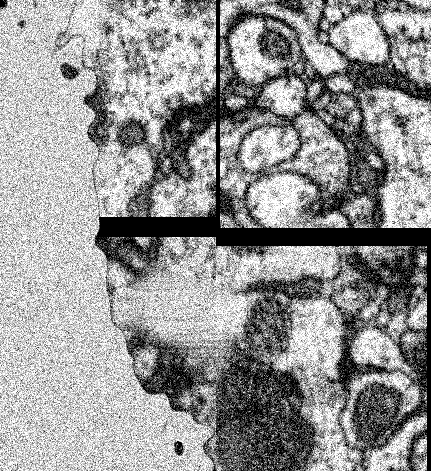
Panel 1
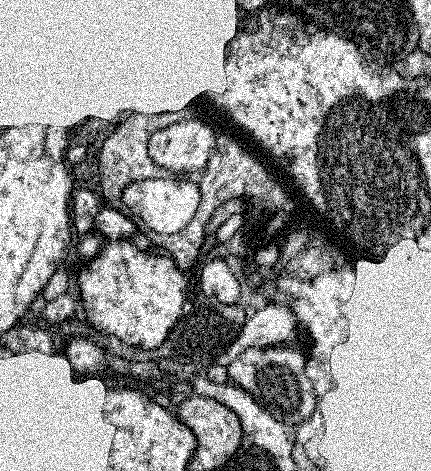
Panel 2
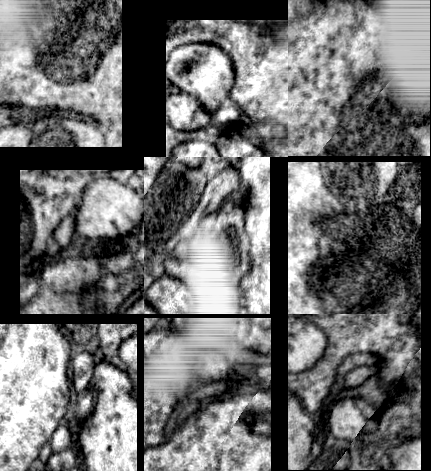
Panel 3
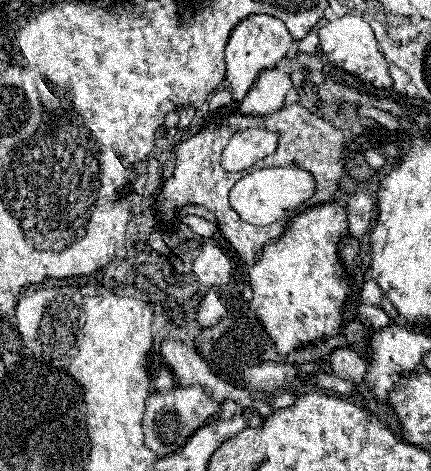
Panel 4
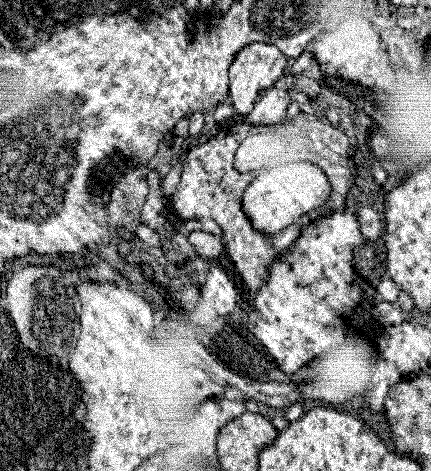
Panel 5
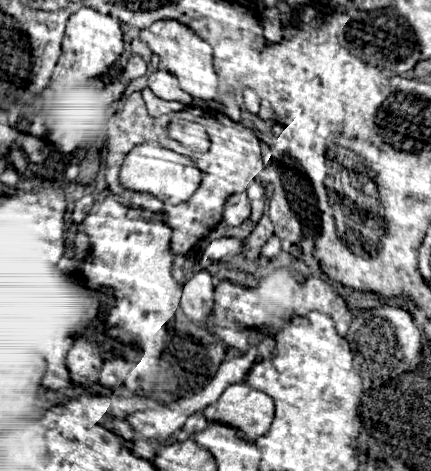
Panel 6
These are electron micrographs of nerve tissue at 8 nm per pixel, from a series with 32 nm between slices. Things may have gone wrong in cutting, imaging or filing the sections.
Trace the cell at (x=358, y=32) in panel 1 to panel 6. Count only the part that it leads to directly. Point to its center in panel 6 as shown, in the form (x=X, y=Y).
(x=90, y=44)

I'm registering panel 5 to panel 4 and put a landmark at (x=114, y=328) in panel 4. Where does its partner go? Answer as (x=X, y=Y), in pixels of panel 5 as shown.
(x=114, y=318)

